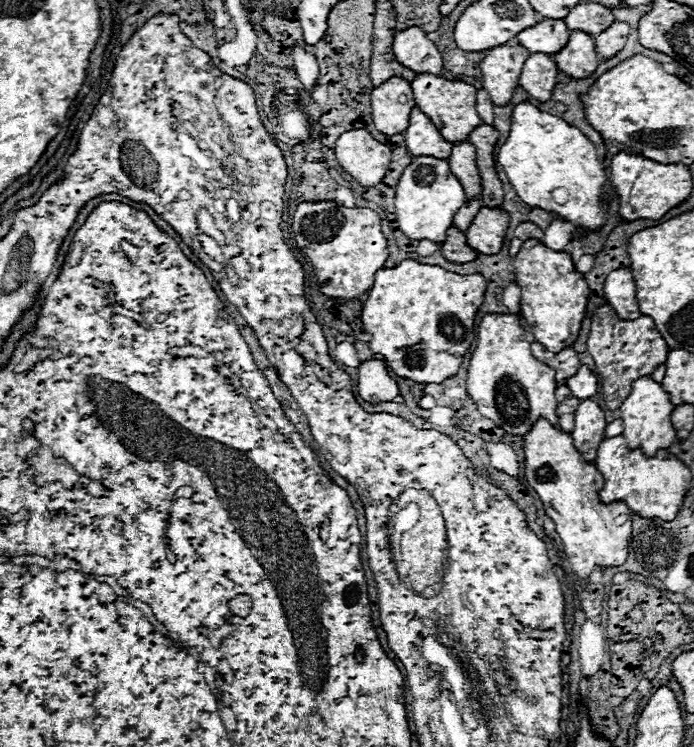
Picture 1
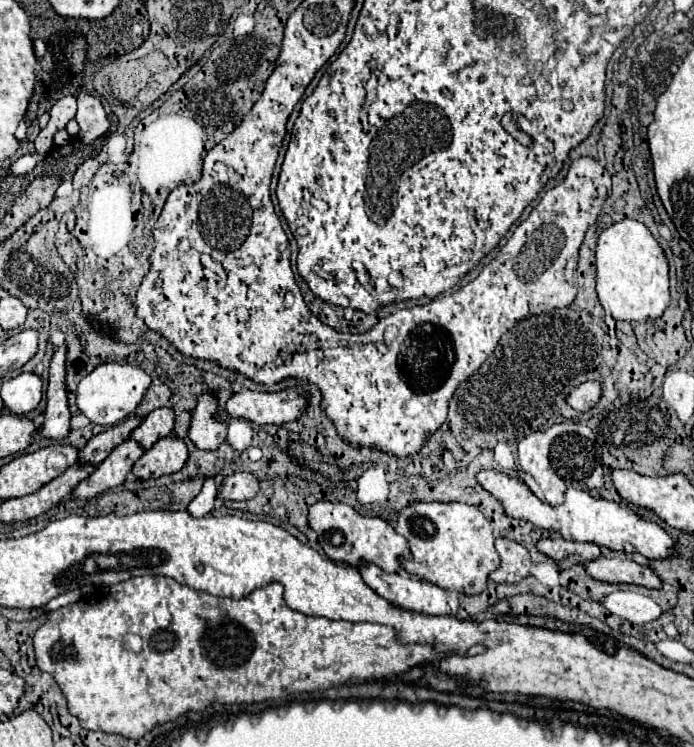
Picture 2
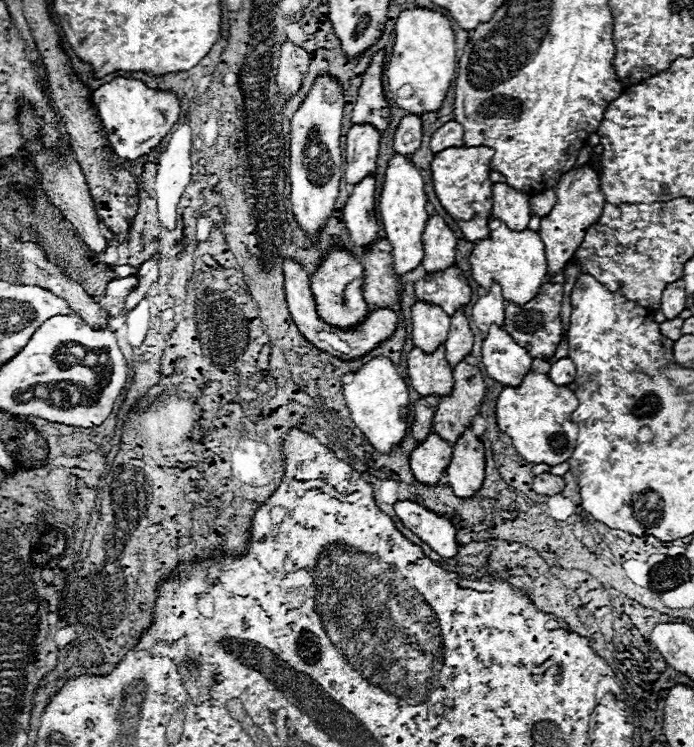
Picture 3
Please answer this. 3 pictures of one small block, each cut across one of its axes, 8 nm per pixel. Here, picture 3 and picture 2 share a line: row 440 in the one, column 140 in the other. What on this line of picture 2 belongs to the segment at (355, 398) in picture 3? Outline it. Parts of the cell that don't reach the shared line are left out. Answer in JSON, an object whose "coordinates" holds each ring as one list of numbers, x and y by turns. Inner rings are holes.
{"coordinates":[[118,362,100,364,94,372,90,372,80,380,76,390,76,406,92,424,112,426,136,410,150,382,152,382,150,376,136,366,118,364]]}

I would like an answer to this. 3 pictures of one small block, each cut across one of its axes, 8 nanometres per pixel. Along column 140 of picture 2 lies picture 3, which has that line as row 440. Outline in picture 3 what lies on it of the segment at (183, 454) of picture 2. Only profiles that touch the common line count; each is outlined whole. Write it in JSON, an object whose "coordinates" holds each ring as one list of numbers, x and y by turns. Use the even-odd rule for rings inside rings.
{"coordinates":[[470,428,452,446,452,460,446,468,446,484,456,492,456,496,468,498,484,482,484,446,474,436]]}

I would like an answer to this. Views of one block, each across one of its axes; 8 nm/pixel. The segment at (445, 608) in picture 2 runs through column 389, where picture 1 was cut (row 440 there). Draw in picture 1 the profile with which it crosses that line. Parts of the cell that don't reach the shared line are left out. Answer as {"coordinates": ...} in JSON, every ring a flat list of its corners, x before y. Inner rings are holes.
{"coordinates":[[582,400,574,412,574,430,570,432,576,450,586,462,596,458,598,444,604,438,604,412,594,400]]}

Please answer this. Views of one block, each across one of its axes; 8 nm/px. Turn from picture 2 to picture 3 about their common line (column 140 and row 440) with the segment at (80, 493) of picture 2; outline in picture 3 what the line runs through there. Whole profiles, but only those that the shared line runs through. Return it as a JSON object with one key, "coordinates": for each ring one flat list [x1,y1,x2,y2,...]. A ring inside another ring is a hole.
{"coordinates":[[460,360,454,370,454,388,452,394,440,396,438,408,432,418,432,428,444,440,454,444,458,436,470,426,472,418,478,414,482,398,486,394,486,384,482,380,482,372,476,366]]}

